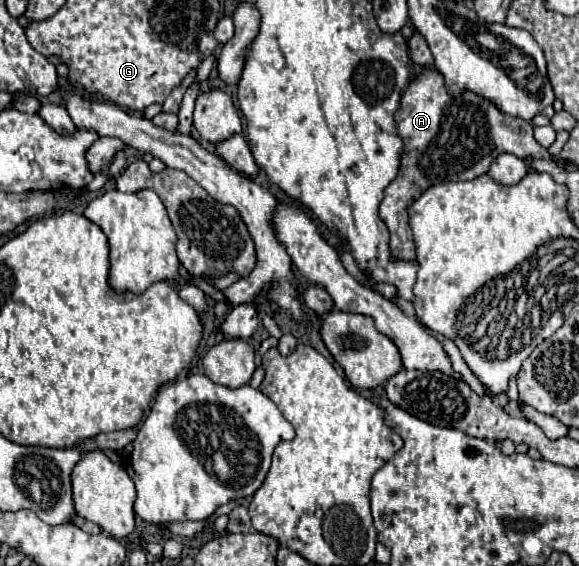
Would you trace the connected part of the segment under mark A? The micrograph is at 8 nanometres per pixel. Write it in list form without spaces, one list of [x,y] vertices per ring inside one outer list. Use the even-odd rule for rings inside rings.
[[[424,68],[408,84],[394,118],[398,134],[404,140],[404,152],[400,160],[400,172],[384,190],[384,200],[380,204],[380,218],[388,224],[392,234],[390,250],[394,258],[414,260],[416,246],[408,226],[408,206],[432,184],[448,180],[472,180],[480,174],[486,174],[492,160],[504,152],[512,152],[522,160],[556,160],[534,140],[532,124],[528,120],[512,118],[500,112],[490,100],[470,90],[452,96],[444,86],[442,74],[434,68]]]

